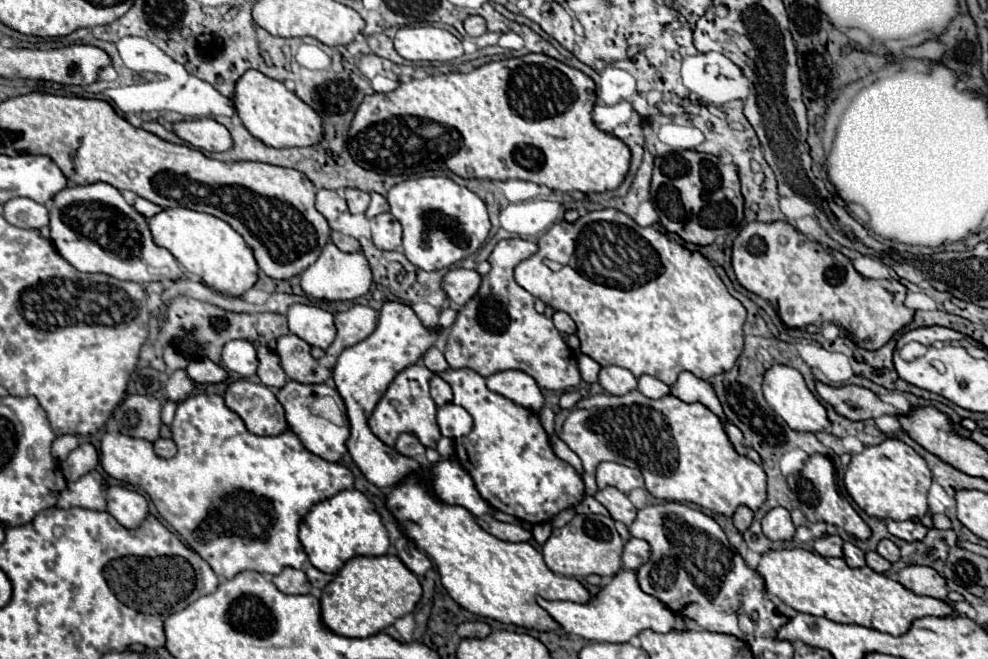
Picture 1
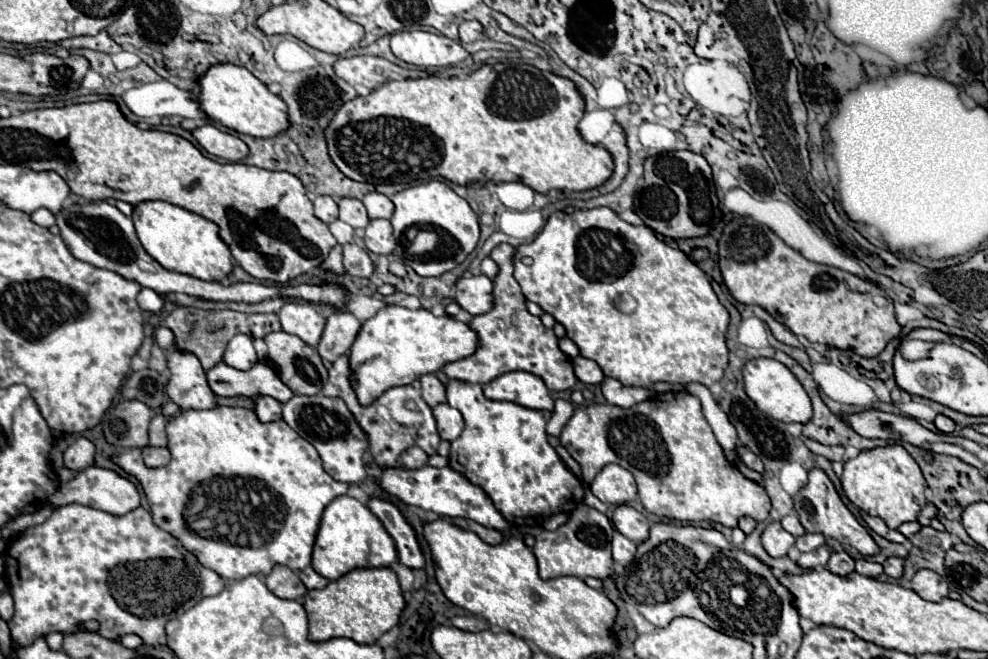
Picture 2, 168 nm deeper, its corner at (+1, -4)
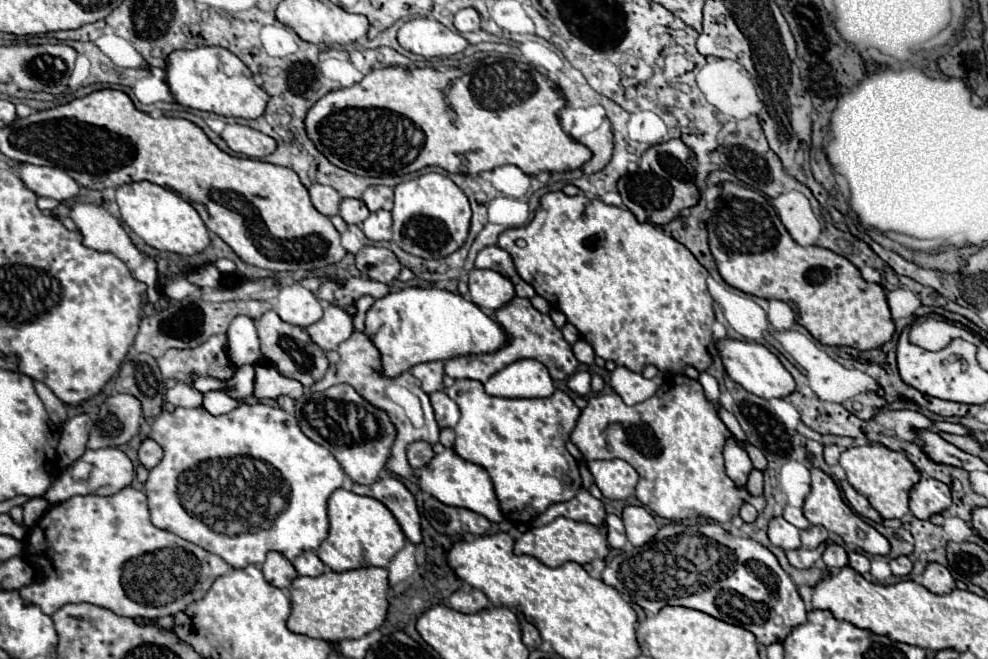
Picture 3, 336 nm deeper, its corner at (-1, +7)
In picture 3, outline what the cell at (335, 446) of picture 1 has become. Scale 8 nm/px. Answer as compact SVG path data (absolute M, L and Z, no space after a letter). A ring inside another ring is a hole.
M338 384L324 392L306 392L296 400L296 420L302 432L334 454L344 472L358 484L374 484L380 480L390 448L396 440L396 428L388 414L364 400L352 386Z

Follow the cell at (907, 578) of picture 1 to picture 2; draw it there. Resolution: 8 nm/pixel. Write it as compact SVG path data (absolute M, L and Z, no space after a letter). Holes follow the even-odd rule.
M920 569L914 577L912 577L912 589L926 601L940 601L944 597L948 597L948 583L934 571L930 569Z

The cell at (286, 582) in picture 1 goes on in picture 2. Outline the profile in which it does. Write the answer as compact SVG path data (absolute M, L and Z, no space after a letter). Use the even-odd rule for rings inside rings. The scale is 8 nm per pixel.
M276 565L272 569L272 573L266 577L266 587L280 599L302 599L308 591L304 583L300 583L298 573L284 565Z

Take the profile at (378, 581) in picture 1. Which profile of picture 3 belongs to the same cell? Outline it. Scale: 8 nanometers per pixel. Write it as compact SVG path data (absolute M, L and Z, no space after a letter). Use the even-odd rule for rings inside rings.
M358 568L348 572L326 570L322 576L298 576L290 586L292 612L286 622L294 634L304 634L324 642L340 642L348 638L362 638L380 628L388 610L388 572L386 568Z

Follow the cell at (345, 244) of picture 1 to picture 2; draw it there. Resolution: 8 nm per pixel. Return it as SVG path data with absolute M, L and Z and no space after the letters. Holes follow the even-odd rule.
M346 243L344 245L344 269L348 275L352 277L372 277L372 261L370 261L370 255L354 245L354 243Z

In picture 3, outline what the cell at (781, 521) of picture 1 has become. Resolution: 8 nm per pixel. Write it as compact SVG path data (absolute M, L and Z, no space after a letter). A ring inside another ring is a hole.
M782 516L774 518L768 526L768 538L774 546L782 548L782 550L794 550L800 548L800 534L798 528L792 526L790 522L786 522Z

